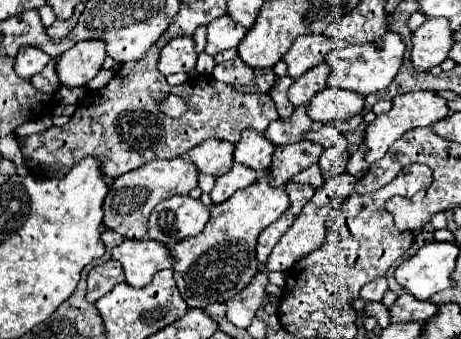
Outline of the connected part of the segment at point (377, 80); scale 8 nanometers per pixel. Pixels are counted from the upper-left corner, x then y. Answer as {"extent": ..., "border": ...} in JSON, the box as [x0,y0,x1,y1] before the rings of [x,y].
{"extent":[327,32,405,96],"border":[[[385,32],[385,36],[381,36],[381,40],[373,40],[369,44],[345,46],[341,50],[333,50],[327,56],[327,62],[331,64],[331,74],[329,74],[327,86],[359,92],[363,96],[381,92],[393,82],[395,74],[399,72],[399,66],[403,62],[403,52],[405,52],[405,44],[403,44],[401,36],[395,32]]]}

